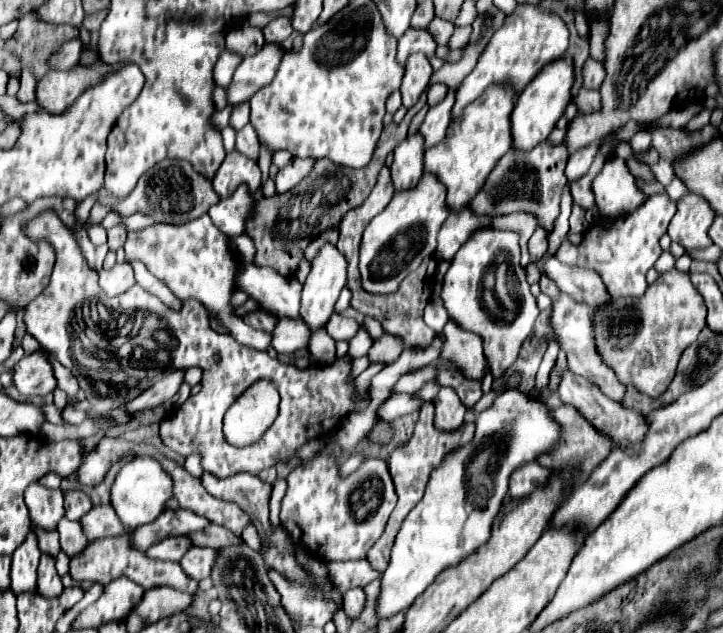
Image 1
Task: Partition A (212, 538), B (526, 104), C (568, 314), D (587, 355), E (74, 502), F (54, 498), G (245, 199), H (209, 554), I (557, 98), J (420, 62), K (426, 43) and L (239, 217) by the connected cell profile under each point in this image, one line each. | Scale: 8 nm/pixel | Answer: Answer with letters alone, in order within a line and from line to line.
A
B I
C D
E
F
G L
H
J
K

